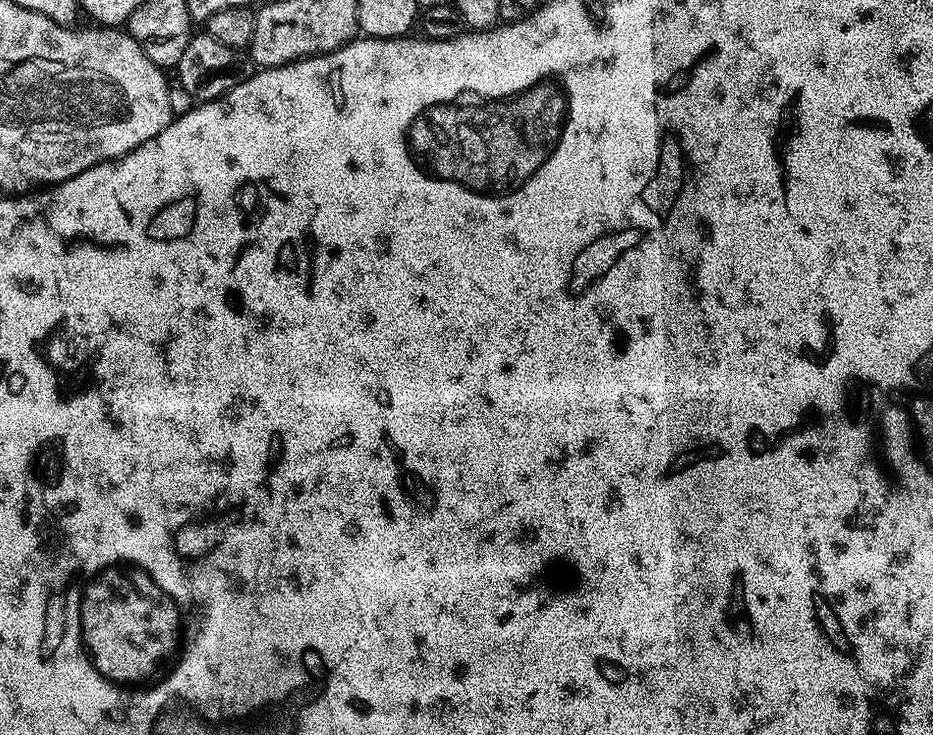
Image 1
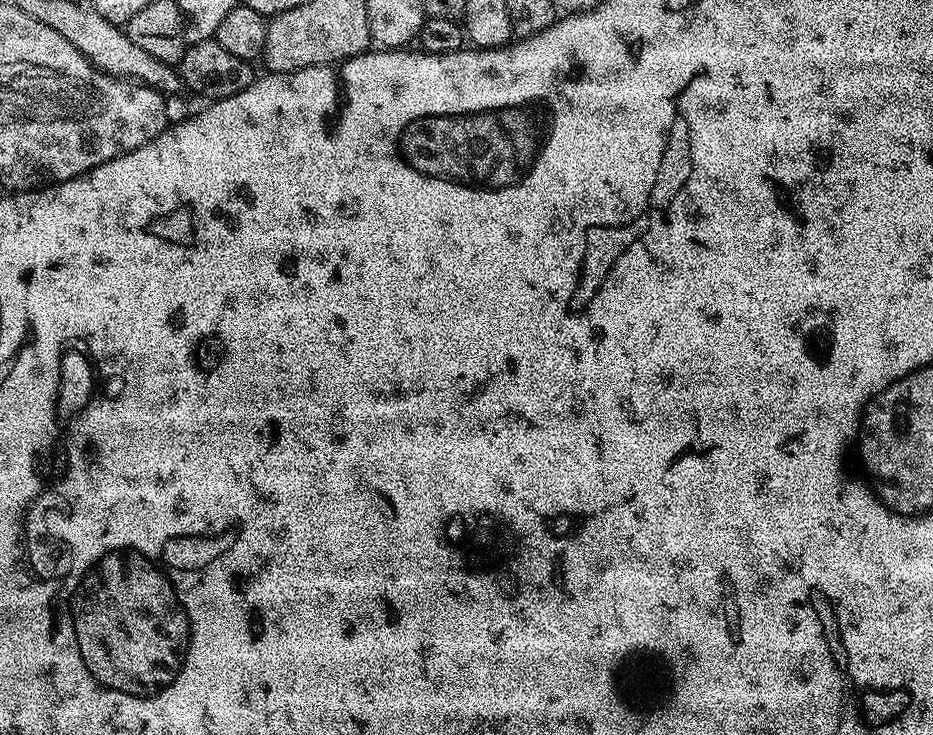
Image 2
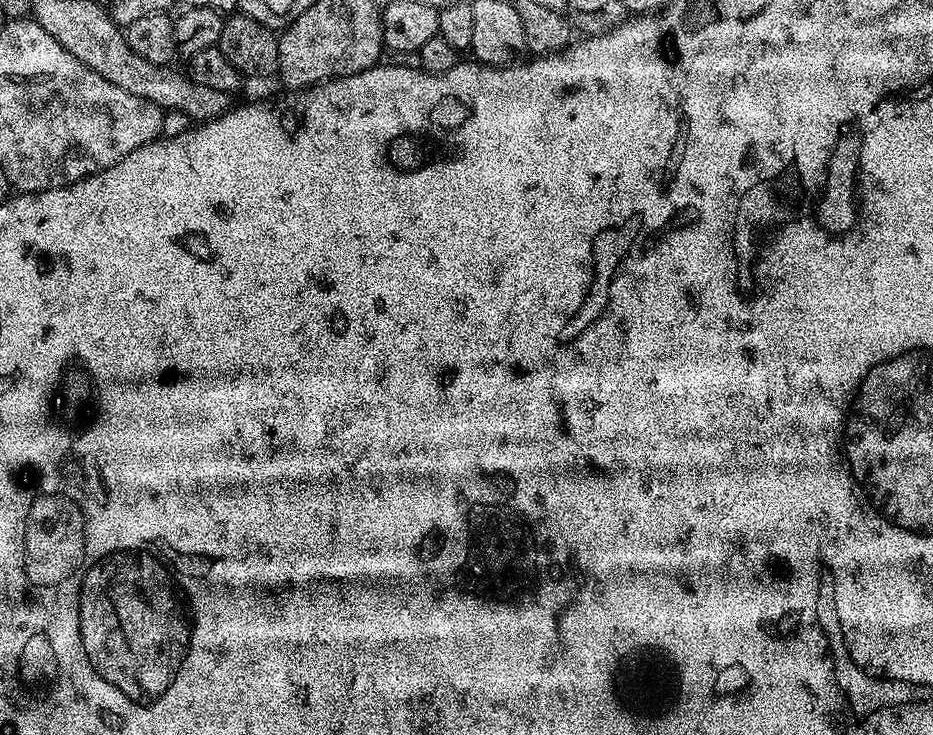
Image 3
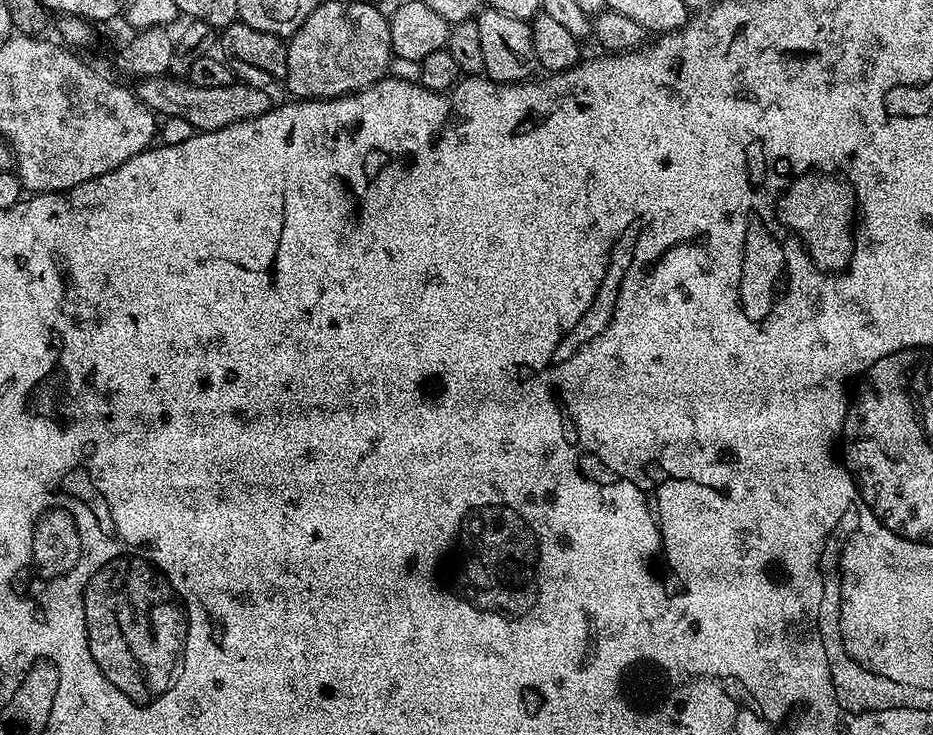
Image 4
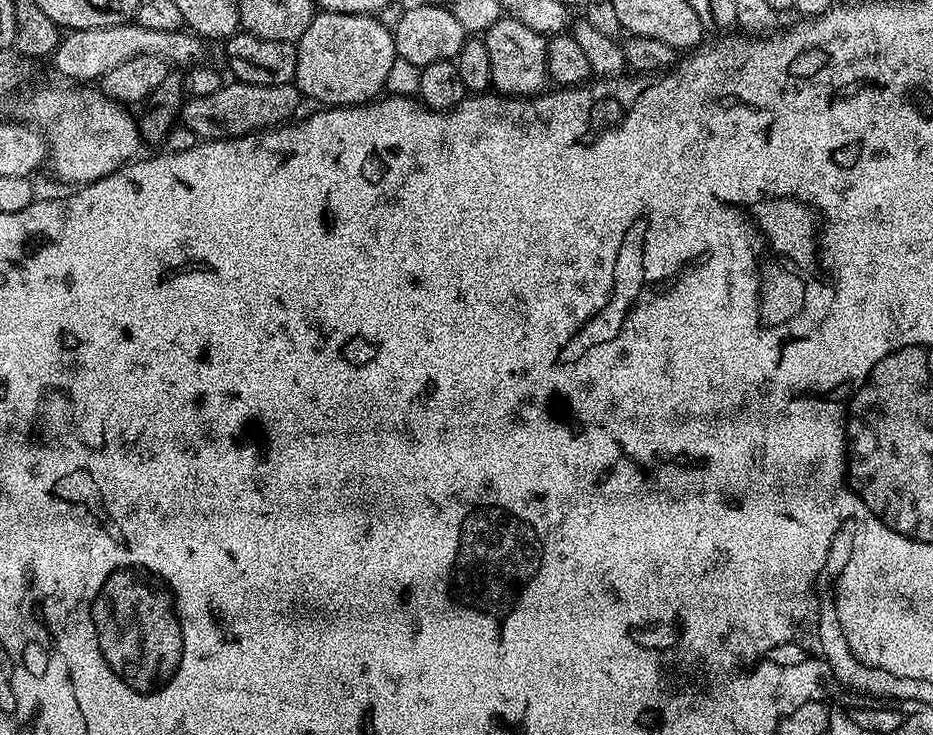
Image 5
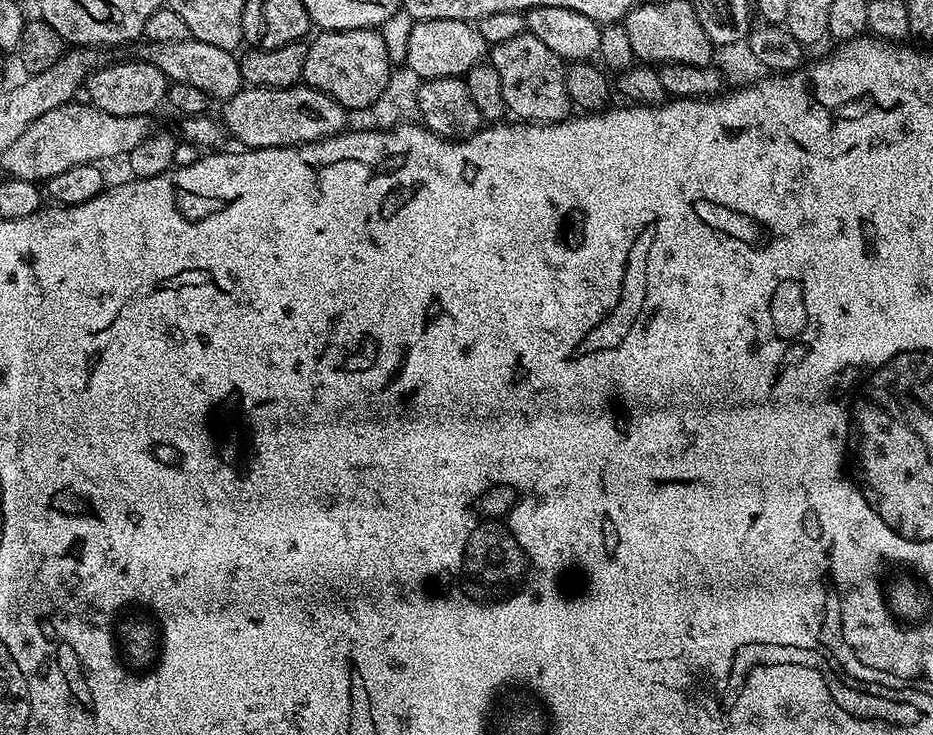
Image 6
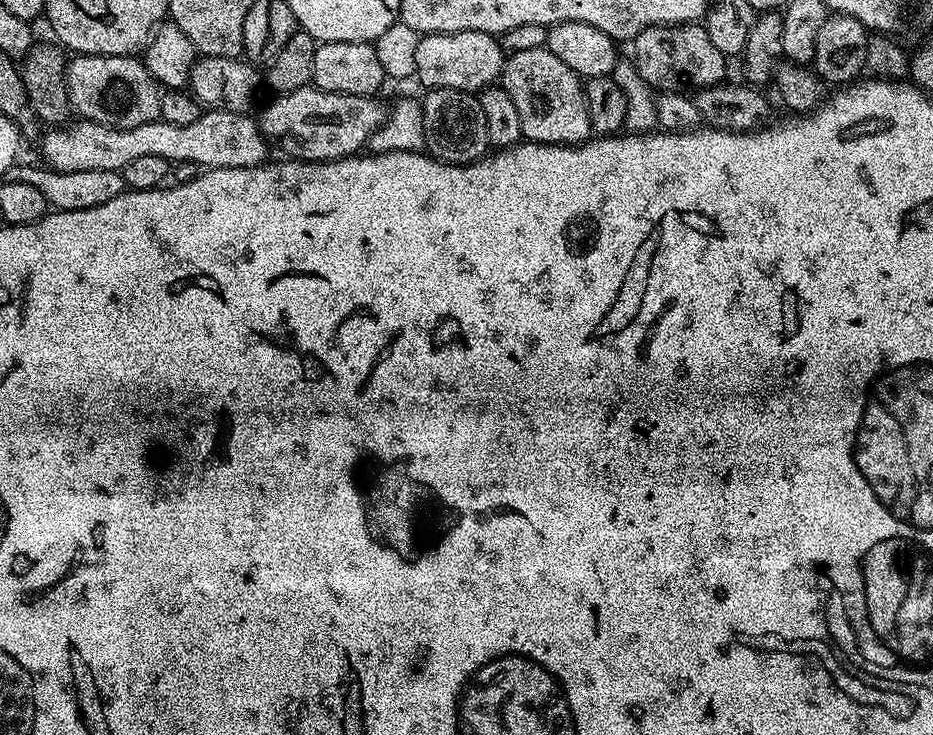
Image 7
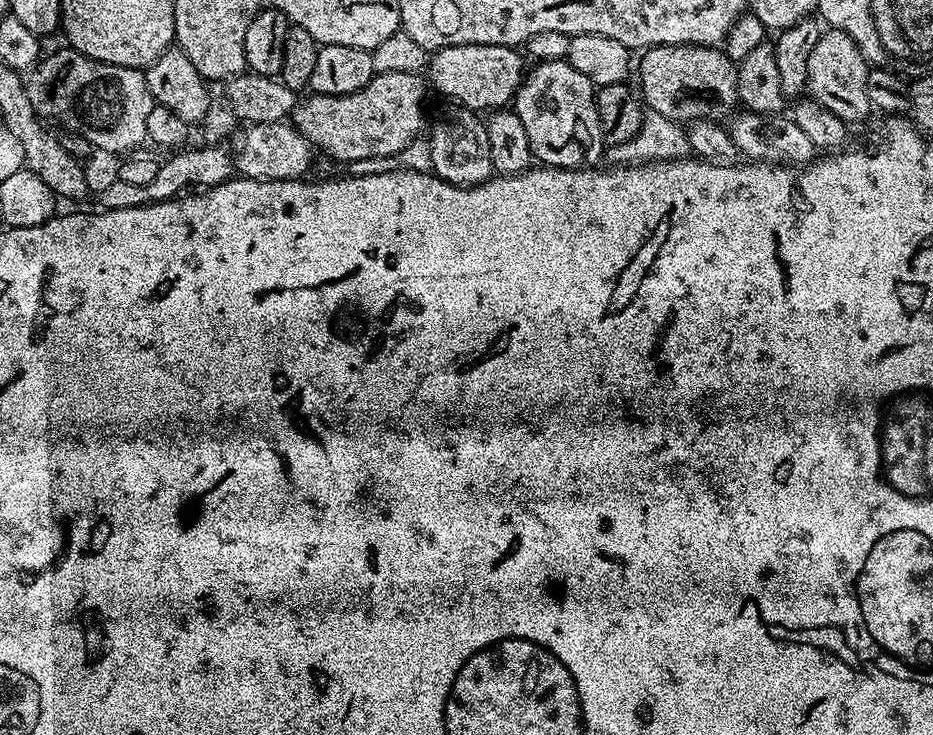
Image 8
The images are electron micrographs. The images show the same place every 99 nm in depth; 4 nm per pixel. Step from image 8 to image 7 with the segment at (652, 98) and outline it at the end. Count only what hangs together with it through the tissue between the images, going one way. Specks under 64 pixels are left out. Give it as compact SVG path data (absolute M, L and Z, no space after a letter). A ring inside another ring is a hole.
M703 23L690 24L656 24L642 30L635 40L631 41L630 53L638 74L653 90L660 92L678 92L681 90L699 90L709 84L719 84L725 79L724 57L710 42Z

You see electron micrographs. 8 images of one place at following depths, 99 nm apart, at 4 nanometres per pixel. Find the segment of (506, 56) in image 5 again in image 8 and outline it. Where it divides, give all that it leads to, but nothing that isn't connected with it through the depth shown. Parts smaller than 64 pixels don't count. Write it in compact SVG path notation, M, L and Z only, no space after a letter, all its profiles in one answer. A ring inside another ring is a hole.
M567 59L542 60L533 63L524 73L524 81L516 91L514 110L522 118L526 129L526 138L530 138L530 150L541 165L549 168L591 168L599 165L606 152L602 122L598 118L596 105L596 88L586 78L586 74L574 70Z

